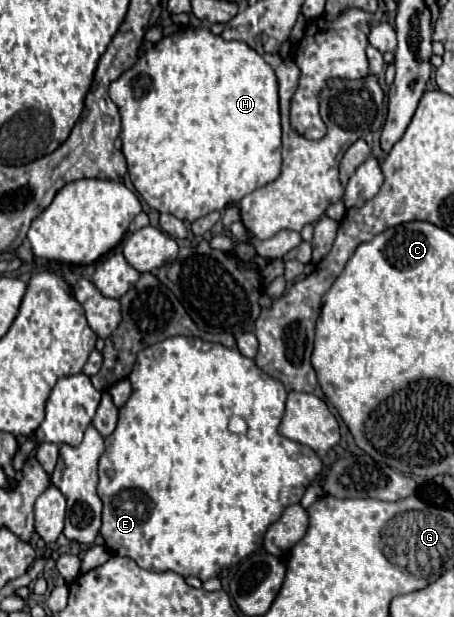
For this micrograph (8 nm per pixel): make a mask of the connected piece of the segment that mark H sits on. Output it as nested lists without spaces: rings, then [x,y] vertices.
[[[186,28],[174,36],[166,36],[160,42],[156,42],[152,48],[148,48],[130,70],[126,70],[118,80],[110,84],[110,98],[118,106],[120,118],[122,118],[122,132],[120,132],[122,154],[126,156],[126,162],[128,162],[130,180],[134,188],[138,190],[138,194],[144,198],[144,202],[158,212],[168,212],[184,222],[194,222],[202,216],[208,216],[214,210],[226,210],[232,202],[238,204],[242,196],[248,196],[256,188],[262,188],[278,178],[278,172],[282,166],[278,80],[272,66],[246,42],[238,42],[238,40],[226,42],[222,36],[214,36],[208,28]]]

